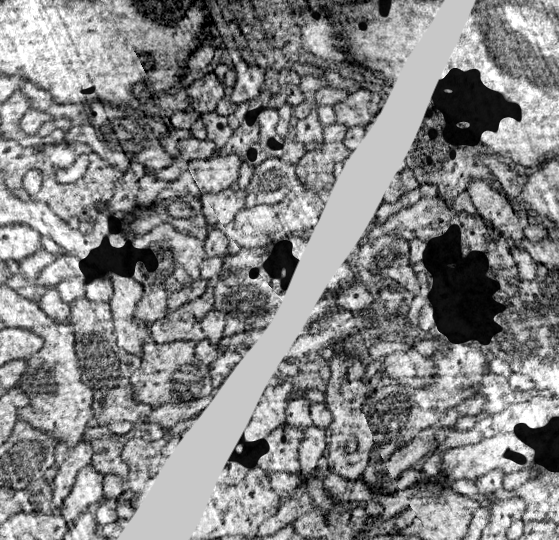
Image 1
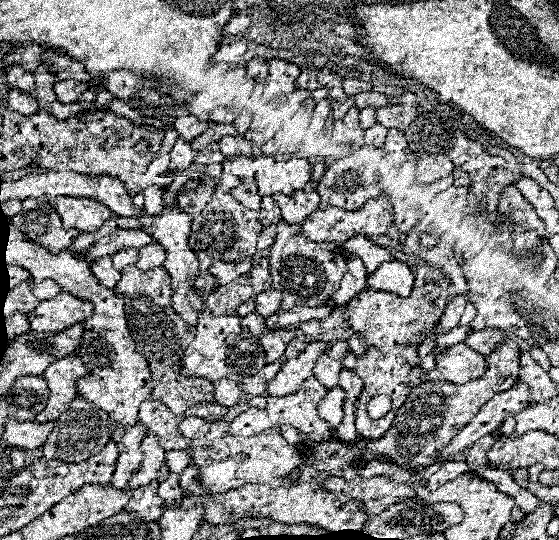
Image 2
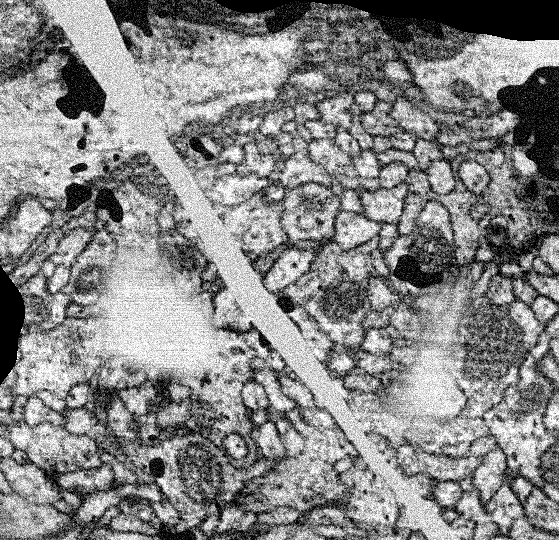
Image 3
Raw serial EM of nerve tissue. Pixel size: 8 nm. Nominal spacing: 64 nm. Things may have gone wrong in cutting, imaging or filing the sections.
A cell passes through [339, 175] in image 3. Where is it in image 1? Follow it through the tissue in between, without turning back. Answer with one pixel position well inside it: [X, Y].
[247, 135]

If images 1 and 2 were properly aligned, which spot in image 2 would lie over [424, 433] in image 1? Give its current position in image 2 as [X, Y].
[465, 424]

